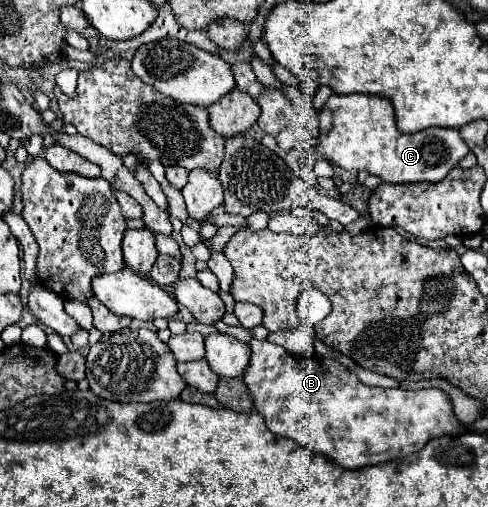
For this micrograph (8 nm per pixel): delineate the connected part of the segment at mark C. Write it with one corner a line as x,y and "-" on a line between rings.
382,96
328,98
328,138
320,156
344,170
368,170
384,182
440,182
470,152
452,128
426,128
416,134
398,132
392,104

